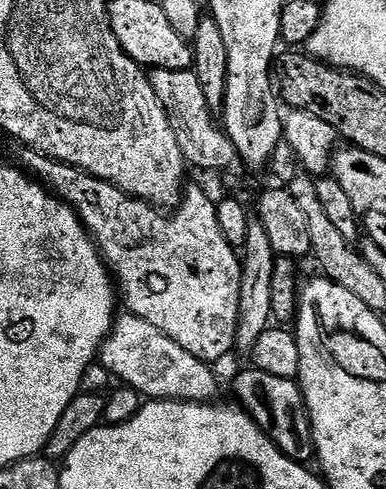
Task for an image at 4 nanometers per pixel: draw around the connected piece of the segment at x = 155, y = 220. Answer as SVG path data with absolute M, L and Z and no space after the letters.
M25 149L23 169L29 175L35 176L43 185L47 186L57 198L67 202L76 215L80 218L80 222L84 225L88 234L96 244L96 249L100 251L100 256L108 269L112 271L112 277L115 285L118 287L119 297L122 299L122 306L127 313L138 316L142 320L146 320L146 324L154 324L154 328L158 328L158 332L166 332L166 336L170 336L170 340L174 340L174 344L182 344L182 348L186 348L186 352L190 352L190 356L198 356L198 360L209 364L217 364L227 356L231 350L237 349L236 333L240 327L240 289L242 288L242 268L240 267L241 255L238 253L237 247L232 246L226 240L226 236L222 236L222 228L218 225L218 212L216 211L216 202L206 191L200 186L189 185L185 189L178 209L171 214L172 218L167 218L167 213L161 212L151 202L146 202L142 198L135 198L126 192L122 192L114 184L110 184L106 180L96 178L92 174L88 174L85 170L79 170L76 166L71 166L65 162L59 162L53 158L48 158L45 154L38 154L34 150Z

